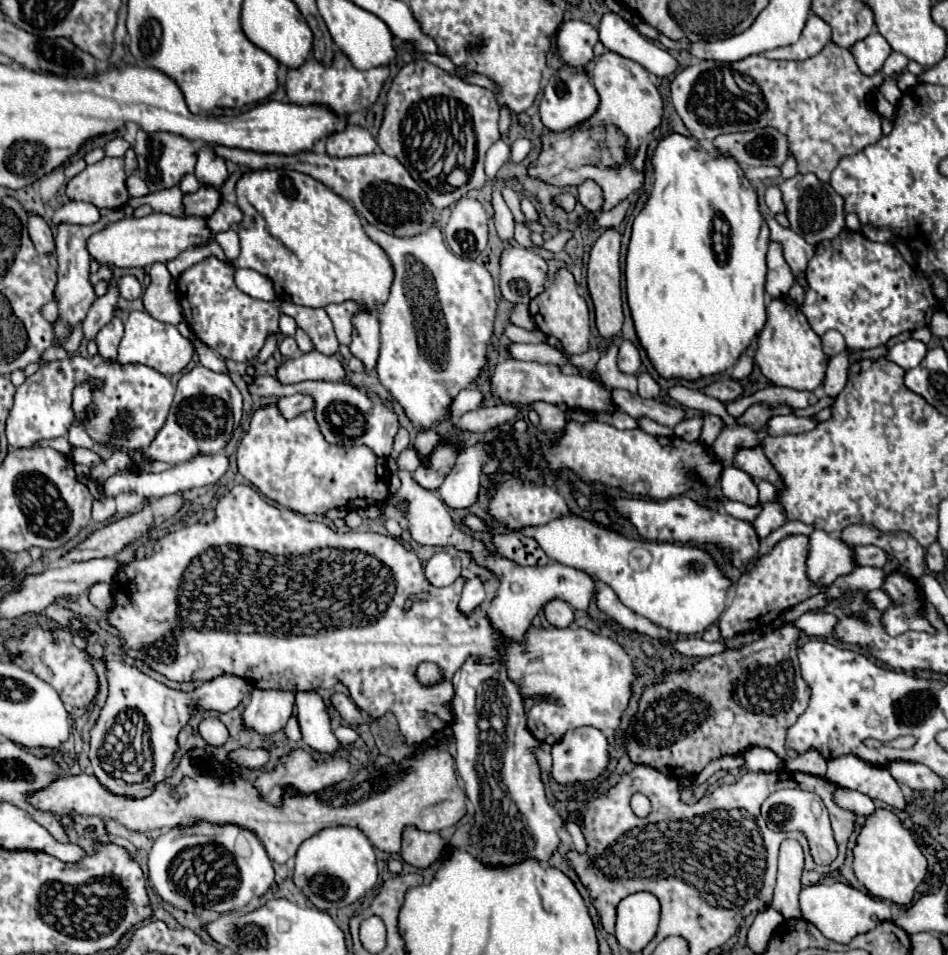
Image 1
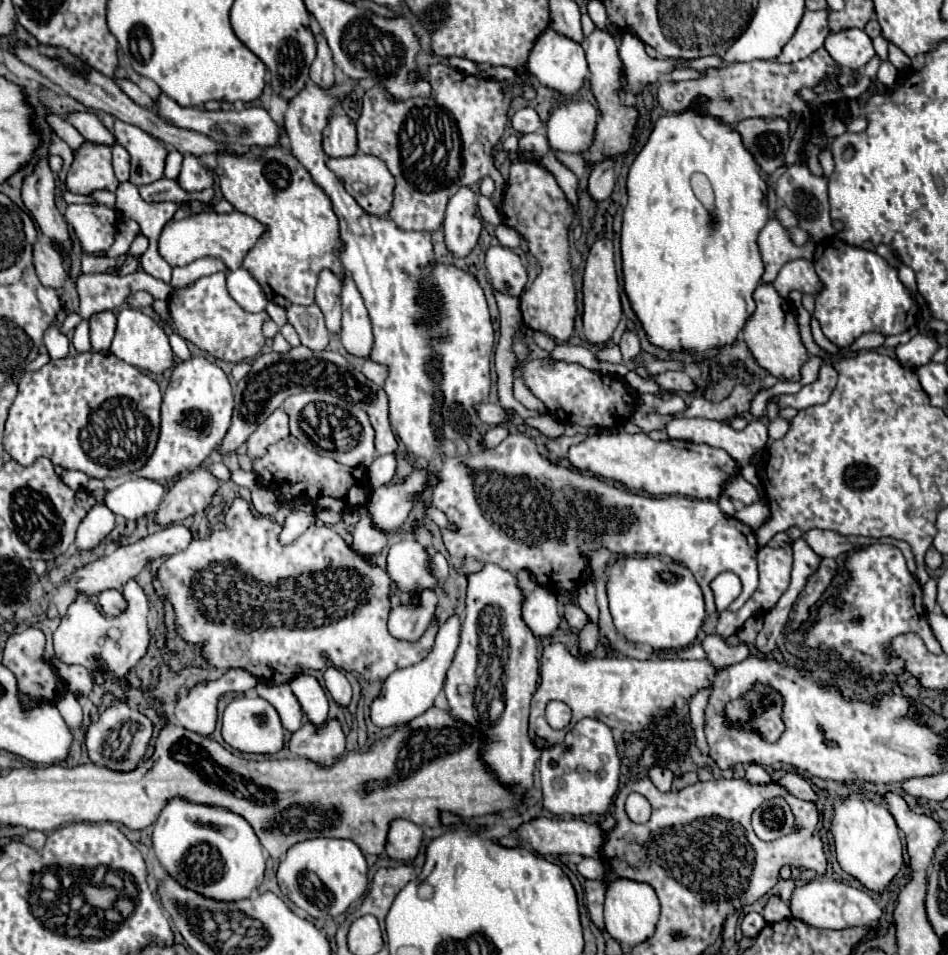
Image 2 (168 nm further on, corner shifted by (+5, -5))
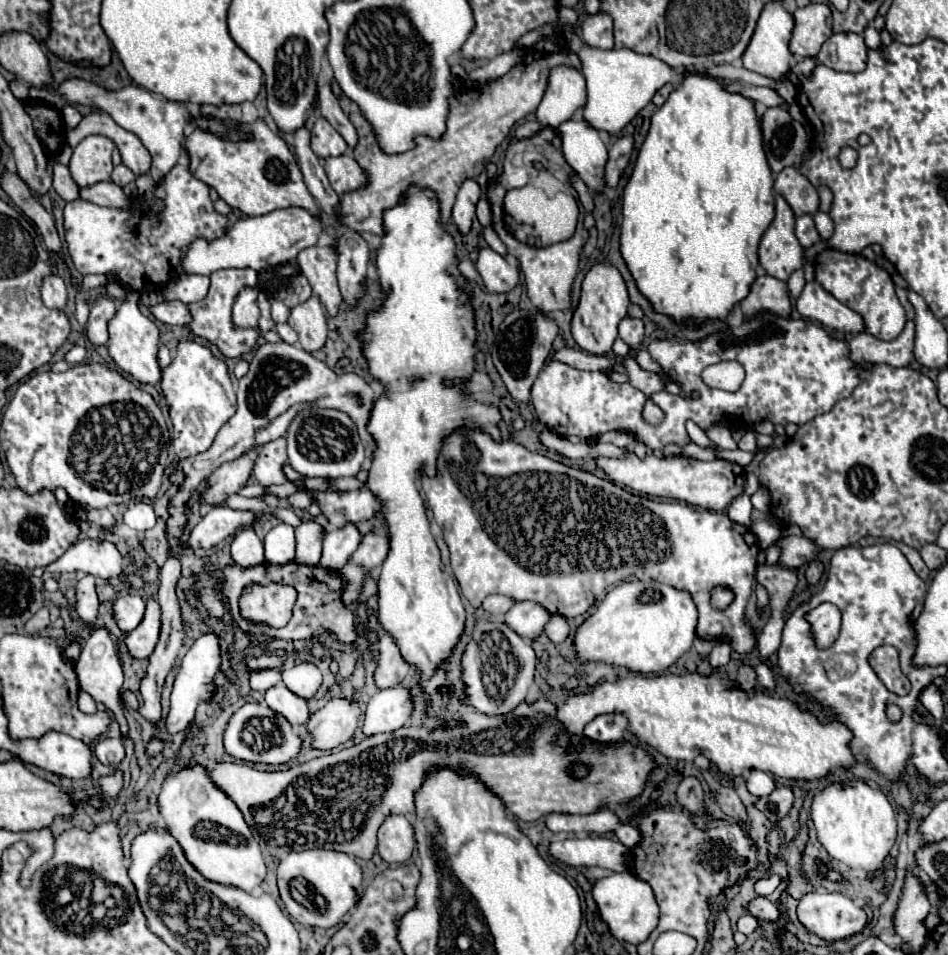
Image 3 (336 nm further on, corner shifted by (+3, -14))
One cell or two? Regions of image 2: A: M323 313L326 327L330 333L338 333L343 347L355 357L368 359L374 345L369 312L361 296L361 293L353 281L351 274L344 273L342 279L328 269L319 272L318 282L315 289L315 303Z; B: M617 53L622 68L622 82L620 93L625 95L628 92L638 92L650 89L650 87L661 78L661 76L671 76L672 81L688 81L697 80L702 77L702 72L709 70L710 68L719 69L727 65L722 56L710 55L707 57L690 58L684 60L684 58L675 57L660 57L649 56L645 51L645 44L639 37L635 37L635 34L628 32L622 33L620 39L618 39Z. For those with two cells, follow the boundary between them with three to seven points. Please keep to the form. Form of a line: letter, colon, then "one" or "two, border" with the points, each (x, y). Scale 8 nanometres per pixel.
A: two, border (341, 279), (341, 322), (338, 333)
B: two, border (701, 73), (697, 69), (677, 68), (670, 75)

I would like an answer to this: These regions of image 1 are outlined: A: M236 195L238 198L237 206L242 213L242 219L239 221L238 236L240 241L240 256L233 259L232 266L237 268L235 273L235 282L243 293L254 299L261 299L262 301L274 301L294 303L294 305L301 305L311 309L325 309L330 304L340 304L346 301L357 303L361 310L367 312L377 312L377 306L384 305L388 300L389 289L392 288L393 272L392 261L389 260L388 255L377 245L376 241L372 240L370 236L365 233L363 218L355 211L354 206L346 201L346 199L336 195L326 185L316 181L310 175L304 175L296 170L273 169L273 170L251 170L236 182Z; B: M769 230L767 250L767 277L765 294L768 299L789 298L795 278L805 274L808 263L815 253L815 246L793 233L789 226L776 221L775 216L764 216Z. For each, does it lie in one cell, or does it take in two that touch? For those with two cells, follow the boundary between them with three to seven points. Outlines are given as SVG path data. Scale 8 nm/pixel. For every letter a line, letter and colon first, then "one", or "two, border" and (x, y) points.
A: two, border (237, 268), (253, 268), (267, 276), (271, 280), (277, 299)
B: two, border (770, 242), (775, 241), (779, 244), (785, 262), (796, 276)

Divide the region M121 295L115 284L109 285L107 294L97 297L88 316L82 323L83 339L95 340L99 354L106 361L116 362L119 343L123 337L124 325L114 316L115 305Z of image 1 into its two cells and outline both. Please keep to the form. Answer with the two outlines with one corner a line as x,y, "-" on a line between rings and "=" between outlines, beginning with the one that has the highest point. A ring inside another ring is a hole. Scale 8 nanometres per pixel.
110,283
107,294
102,297
98,296
96,301
93,301
92,307
88,310
88,316
82,323
83,339
86,341
96,340
97,333
108,325
109,321
112,321
115,305
120,297
116,285
=
113,317
108,325
103,327
96,336
96,346
99,354
106,361
116,362
119,343
123,337
124,325
119,317

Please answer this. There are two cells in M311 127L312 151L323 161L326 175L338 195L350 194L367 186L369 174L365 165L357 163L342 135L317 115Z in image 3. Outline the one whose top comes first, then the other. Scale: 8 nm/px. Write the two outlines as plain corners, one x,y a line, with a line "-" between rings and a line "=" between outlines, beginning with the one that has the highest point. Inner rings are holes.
317,115
315,125
311,127
311,148
312,151
324,161
327,158
340,157
349,152
348,145
342,135
329,124
327,119
=
351,152
323,161
326,175
338,195
350,194
367,186
369,174
365,165
357,163

